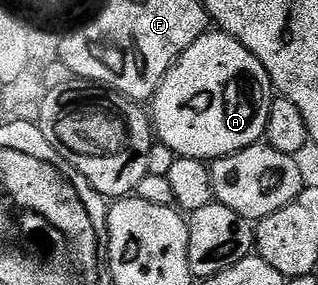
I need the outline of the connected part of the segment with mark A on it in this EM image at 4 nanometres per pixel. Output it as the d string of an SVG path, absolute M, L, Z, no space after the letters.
M218 29L208 30L206 35L197 37L185 53L165 73L155 98L149 103L149 118L153 124L158 142L164 143L180 159L201 159L214 161L227 155L236 155L246 147L254 147L266 136L269 109L273 98L271 78L241 41Z

